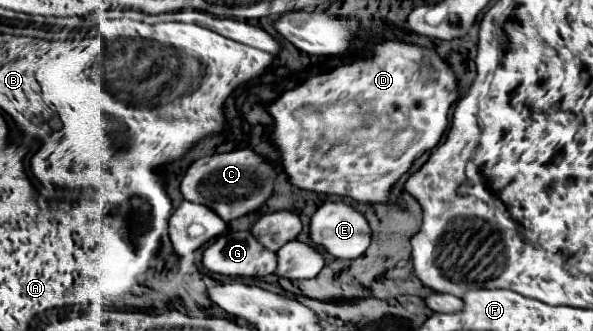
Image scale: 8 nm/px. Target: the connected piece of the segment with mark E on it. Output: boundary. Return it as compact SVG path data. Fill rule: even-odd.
M335 200L335 202L325 202L311 218L309 224L309 236L317 246L323 246L331 256L335 258L343 258L343 260L353 260L365 254L365 250L371 244L371 226L365 220L365 216L351 204L351 202L343 202L343 200Z

